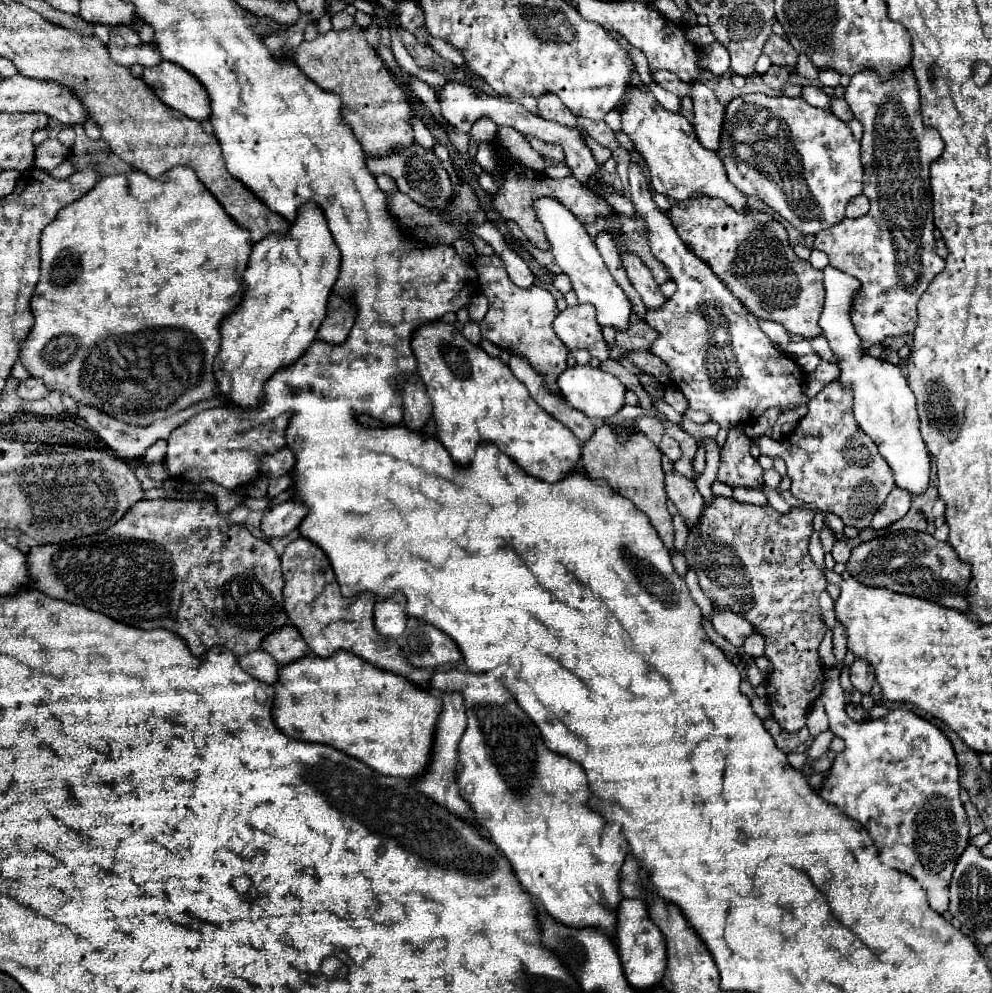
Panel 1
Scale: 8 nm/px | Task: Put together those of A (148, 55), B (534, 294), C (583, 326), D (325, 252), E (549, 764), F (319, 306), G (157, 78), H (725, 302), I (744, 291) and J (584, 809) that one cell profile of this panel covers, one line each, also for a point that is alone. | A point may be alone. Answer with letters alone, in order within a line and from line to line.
A
B
C
D F
E J
G
H
I

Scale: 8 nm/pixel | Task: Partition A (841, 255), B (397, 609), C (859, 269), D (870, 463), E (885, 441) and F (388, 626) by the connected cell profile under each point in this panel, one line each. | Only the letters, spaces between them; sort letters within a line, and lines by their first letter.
A C
B F
D
E

